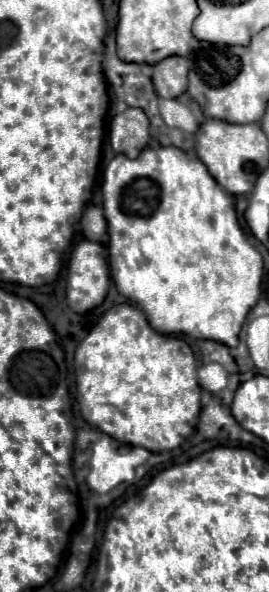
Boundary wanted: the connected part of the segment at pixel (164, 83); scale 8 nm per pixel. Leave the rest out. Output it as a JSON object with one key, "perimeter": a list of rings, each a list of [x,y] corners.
{"perimeter":[[[166,57],[154,65],[154,89],[164,99],[174,99],[186,91],[188,85],[188,59]]]}

